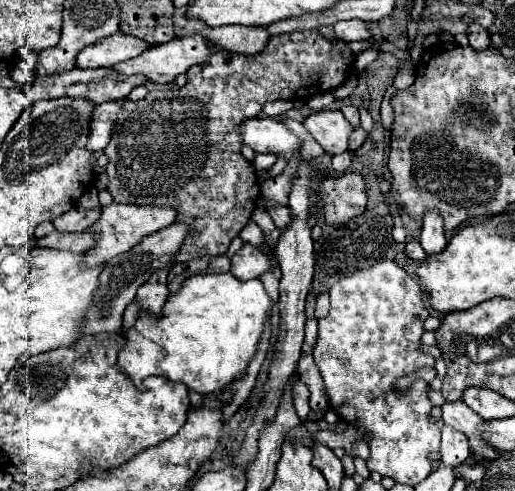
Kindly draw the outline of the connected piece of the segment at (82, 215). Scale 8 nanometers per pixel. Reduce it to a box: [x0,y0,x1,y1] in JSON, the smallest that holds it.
[53,207,101,231]

